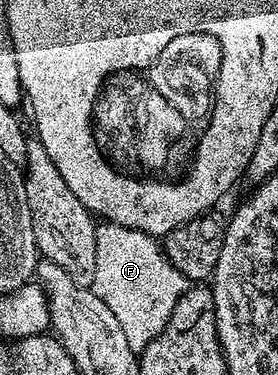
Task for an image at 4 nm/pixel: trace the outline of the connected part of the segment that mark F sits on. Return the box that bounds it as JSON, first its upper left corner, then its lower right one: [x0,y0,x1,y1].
[92,224,186,346]

